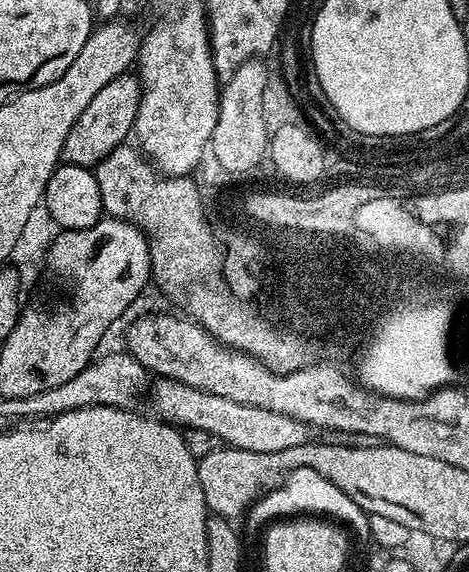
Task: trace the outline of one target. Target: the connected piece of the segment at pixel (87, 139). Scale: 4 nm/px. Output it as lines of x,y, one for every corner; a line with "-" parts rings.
128,71
117,75
113,83
105,83
97,95
93,95
89,107
81,111
77,123
73,123
73,131
65,139
62,160
68,165
86,165
94,167
106,157
111,156
119,145
124,144
132,136
137,119
137,107
141,103
142,85
138,76

